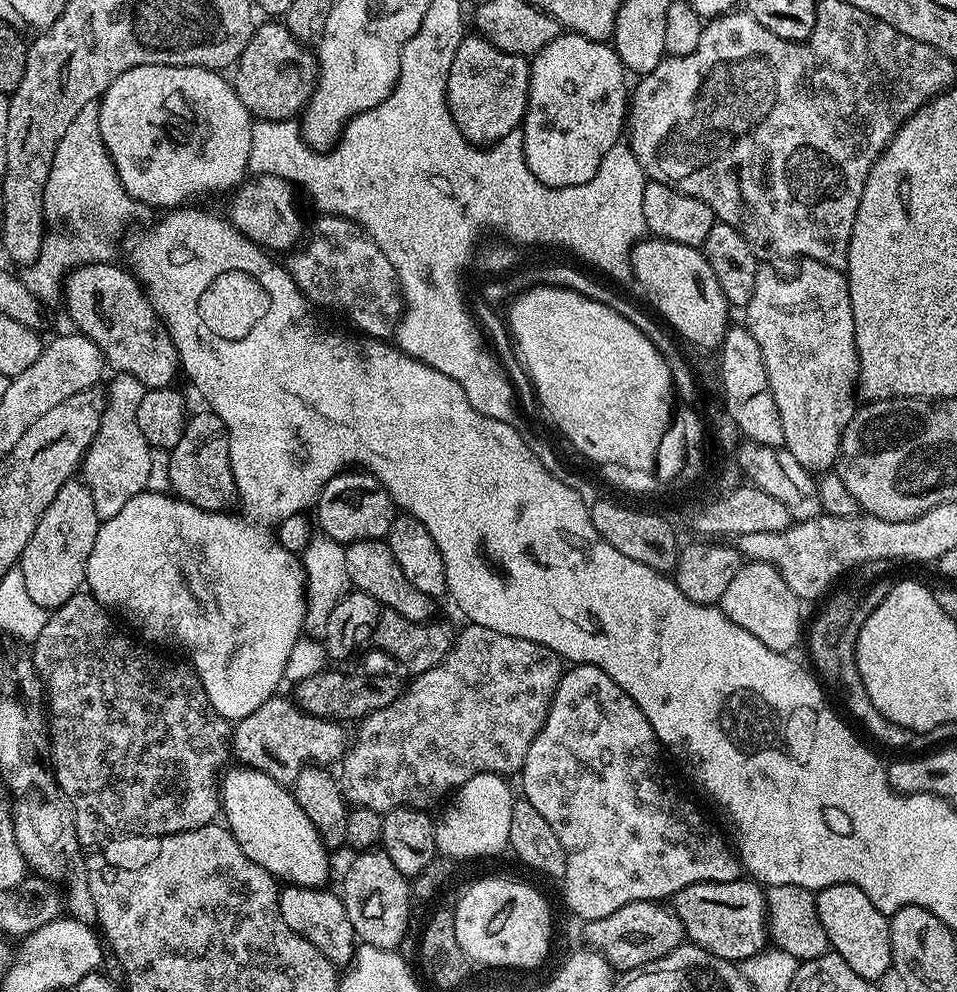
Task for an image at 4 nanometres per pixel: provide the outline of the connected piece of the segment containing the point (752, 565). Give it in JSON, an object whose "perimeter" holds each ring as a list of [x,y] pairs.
{"perimeter":[[[761,560],[741,563],[738,574],[734,574],[718,607],[728,615],[730,622],[742,626],[742,630],[750,630],[750,634],[754,634],[762,646],[770,646],[770,650],[788,654],[800,640],[802,602],[794,590],[786,586],[786,578],[782,578],[774,566],[764,564]]]}

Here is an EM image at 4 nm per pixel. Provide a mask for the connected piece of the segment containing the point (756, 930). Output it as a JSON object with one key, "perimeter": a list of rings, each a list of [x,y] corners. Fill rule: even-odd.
{"perimeter":[[[751,878],[686,886],[675,897],[674,911],[680,917],[685,937],[700,948],[705,948],[715,956],[722,957],[723,960],[731,960],[733,962],[746,961],[754,954],[765,951],[766,945],[770,940],[766,892],[757,881]]]}

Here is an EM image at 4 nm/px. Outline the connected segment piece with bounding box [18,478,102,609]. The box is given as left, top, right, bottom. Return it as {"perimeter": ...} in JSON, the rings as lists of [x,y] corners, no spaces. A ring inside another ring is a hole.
{"perimeter":[[[73,478],[56,491],[56,496],[48,503],[40,519],[34,526],[34,534],[26,542],[22,554],[18,557],[18,566],[24,575],[26,586],[34,598],[44,608],[51,609],[53,606],[59,606],[69,599],[68,584],[64,580],[72,580],[83,577],[86,570],[86,562],[90,550],[94,546],[94,538],[98,534],[102,523],[101,513],[96,511],[96,503],[92,497],[92,491],[84,485],[83,479]]]}

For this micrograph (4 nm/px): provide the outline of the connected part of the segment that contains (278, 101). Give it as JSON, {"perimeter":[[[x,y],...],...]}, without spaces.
{"perimeter":[[[264,23],[268,24],[261,28],[259,25],[253,31],[246,50],[242,50],[234,65],[234,87],[242,106],[246,106],[256,120],[290,120],[307,105],[316,89],[320,65],[315,51],[296,40],[287,23]]]}

